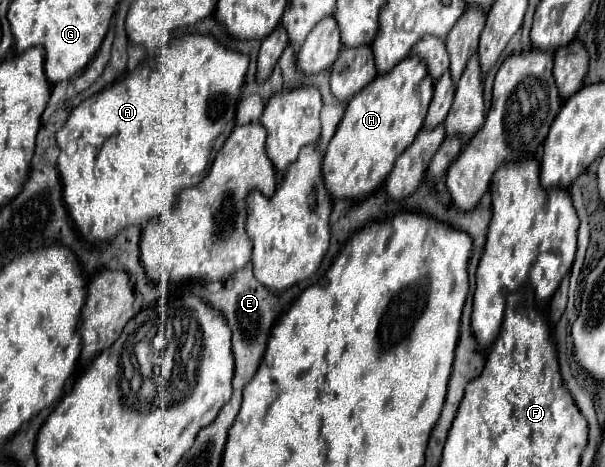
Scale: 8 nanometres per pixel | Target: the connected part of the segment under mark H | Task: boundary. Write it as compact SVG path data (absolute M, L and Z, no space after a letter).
M407 57L387 75L375 77L355 95L325 151L323 179L333 199L365 197L381 187L391 173L397 157L411 145L421 131L427 107L433 99L433 79L419 57Z

